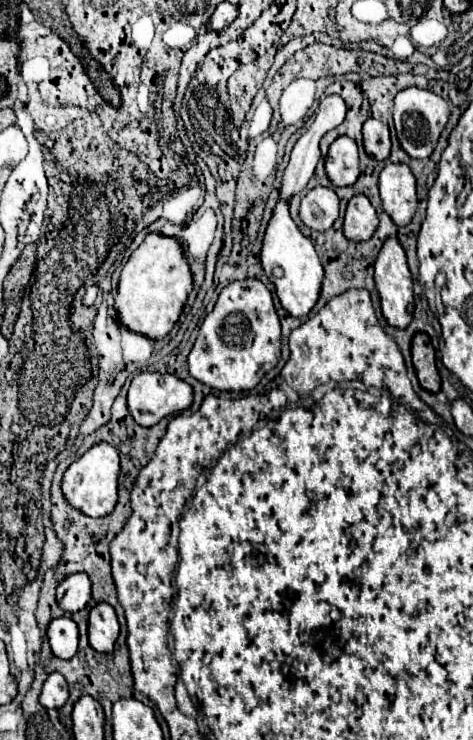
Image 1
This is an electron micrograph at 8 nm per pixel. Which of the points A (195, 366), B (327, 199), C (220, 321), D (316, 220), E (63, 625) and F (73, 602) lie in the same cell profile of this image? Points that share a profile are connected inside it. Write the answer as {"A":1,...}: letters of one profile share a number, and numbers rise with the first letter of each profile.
{"A":1,"B":2,"C":1,"D":2,"E":3,"F":4}

